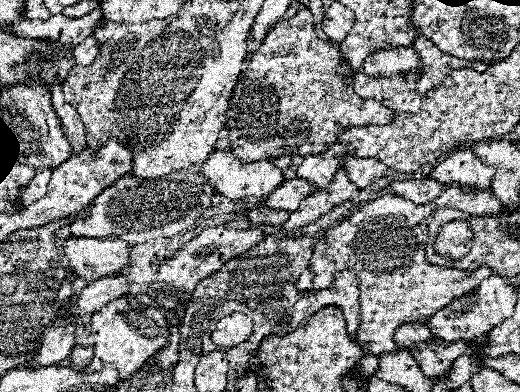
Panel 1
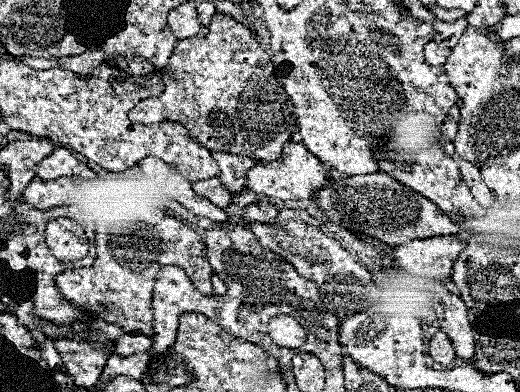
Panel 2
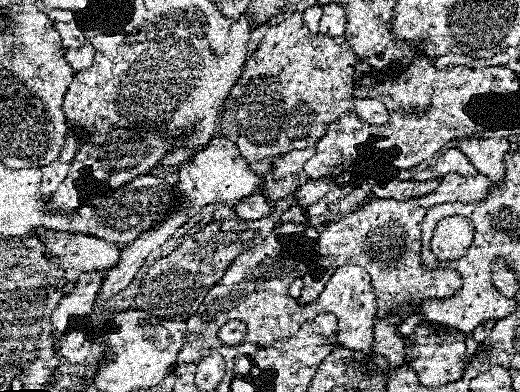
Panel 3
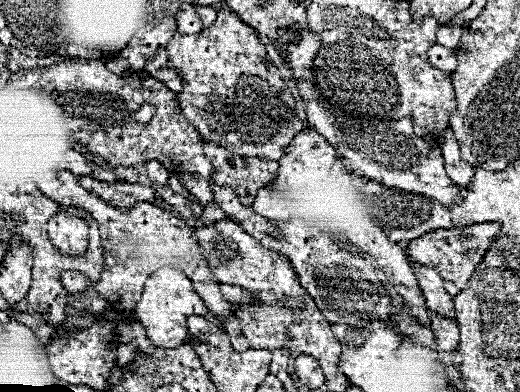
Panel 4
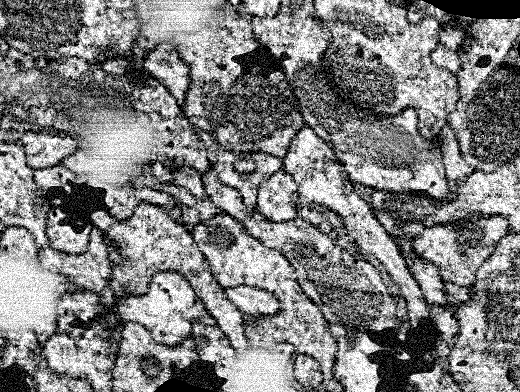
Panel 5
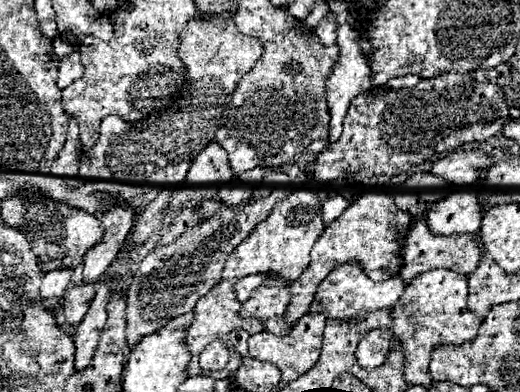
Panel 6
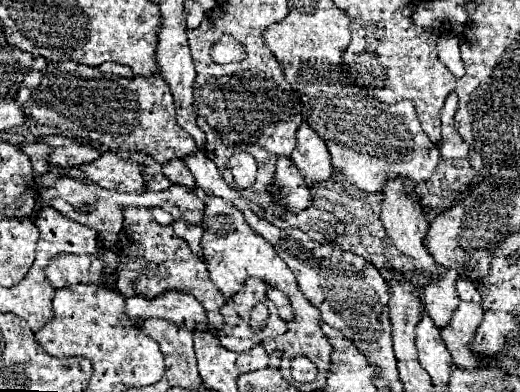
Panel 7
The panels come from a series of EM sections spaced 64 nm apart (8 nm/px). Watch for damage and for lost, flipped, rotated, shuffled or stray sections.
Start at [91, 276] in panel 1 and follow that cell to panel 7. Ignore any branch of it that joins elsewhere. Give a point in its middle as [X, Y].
[464, 238]

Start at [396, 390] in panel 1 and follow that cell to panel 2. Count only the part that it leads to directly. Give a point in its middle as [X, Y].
[122, 391]

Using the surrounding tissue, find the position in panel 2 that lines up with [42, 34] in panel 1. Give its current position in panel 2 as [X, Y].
[477, 34]

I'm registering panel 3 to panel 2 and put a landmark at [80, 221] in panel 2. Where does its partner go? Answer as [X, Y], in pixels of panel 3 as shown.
[439, 221]

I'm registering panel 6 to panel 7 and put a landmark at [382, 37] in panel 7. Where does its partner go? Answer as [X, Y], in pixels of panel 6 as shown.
[136, 51]

